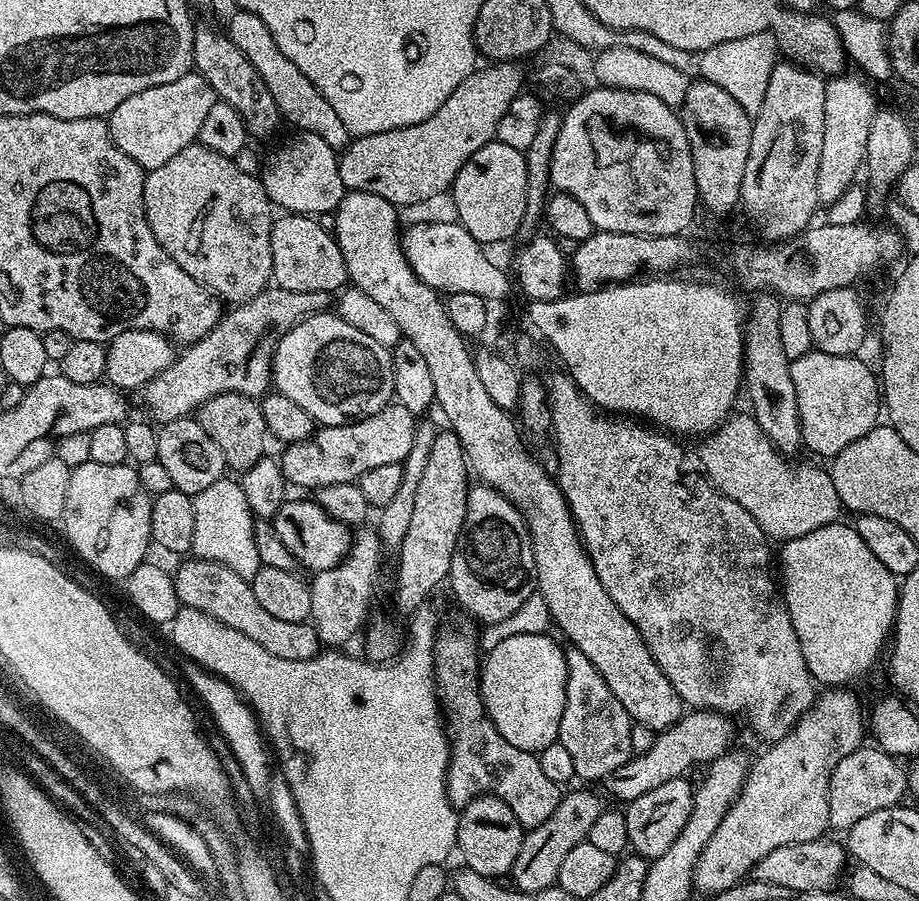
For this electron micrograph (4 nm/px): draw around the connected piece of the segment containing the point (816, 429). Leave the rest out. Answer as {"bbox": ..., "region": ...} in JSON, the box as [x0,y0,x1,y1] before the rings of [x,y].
{"bbox":[790,351,882,458],"region":[[[810,351],[802,358],[792,361],[790,378],[794,378],[794,394],[798,394],[798,418],[800,419],[800,438],[805,449],[809,448],[816,456],[831,458],[837,456],[850,442],[858,442],[862,434],[877,427],[882,416],[882,389],[877,373],[860,360],[859,355],[835,356],[825,352]]]}

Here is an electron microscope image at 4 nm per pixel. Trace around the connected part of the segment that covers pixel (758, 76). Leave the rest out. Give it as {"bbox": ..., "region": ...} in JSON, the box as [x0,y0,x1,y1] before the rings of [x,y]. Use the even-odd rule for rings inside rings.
{"bbox":[698,30,778,117],"region":[[[771,30],[762,34],[749,34],[746,38],[730,38],[730,42],[718,42],[718,46],[710,46],[710,50],[699,53],[698,76],[701,80],[714,82],[714,86],[722,86],[746,114],[754,117],[762,110],[762,98],[766,98],[766,82],[770,78],[772,68],[778,63],[776,35]]]}

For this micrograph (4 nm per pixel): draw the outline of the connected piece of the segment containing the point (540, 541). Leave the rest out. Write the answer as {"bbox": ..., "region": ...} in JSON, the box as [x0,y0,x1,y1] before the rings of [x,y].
{"bbox":[334,191,684,734],"region":[[[345,191],[334,213],[334,235],[342,250],[342,258],[346,262],[349,281],[355,288],[362,290],[362,294],[374,298],[374,302],[378,302],[389,312],[390,318],[398,322],[401,337],[412,344],[429,364],[436,395],[435,407],[438,412],[440,408],[441,414],[448,419],[447,427],[462,442],[464,452],[468,455],[468,467],[474,473],[475,479],[501,492],[524,515],[530,542],[534,546],[535,587],[538,589],[538,596],[544,599],[553,622],[569,640],[567,643],[582,650],[582,654],[586,654],[586,658],[594,662],[594,670],[602,674],[606,686],[610,686],[611,692],[614,693],[614,698],[618,698],[618,702],[626,706],[635,723],[650,726],[650,730],[658,734],[665,732],[684,717],[684,700],[674,690],[674,686],[670,686],[670,678],[662,674],[658,662],[654,662],[634,622],[630,622],[630,618],[626,618],[626,614],[622,614],[622,610],[614,606],[614,598],[610,598],[610,594],[606,594],[606,586],[598,582],[598,574],[594,574],[594,566],[580,540],[580,531],[576,528],[574,518],[570,514],[570,506],[562,494],[560,485],[556,483],[553,473],[549,469],[547,472],[528,453],[528,448],[524,445],[525,437],[517,421],[513,417],[512,421],[505,408],[498,406],[498,402],[494,402],[494,398],[486,394],[482,381],[478,379],[478,370],[474,366],[473,349],[468,349],[469,341],[454,326],[454,322],[450,322],[450,314],[441,293],[427,285],[408,264],[401,244],[402,223],[400,224],[400,216],[396,212],[399,212],[397,205],[386,202],[386,198],[378,198],[378,194]]]}

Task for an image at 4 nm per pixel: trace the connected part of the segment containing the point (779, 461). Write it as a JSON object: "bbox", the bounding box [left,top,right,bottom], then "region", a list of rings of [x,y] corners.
{"bbox":[698,414,842,542],"region":[[[751,414],[736,415],[729,415],[716,431],[703,437],[698,460],[708,481],[738,502],[772,542],[802,538],[802,534],[837,523],[841,519],[842,505],[831,475],[825,469],[823,472],[808,464],[792,464],[796,462],[772,445]]]}

